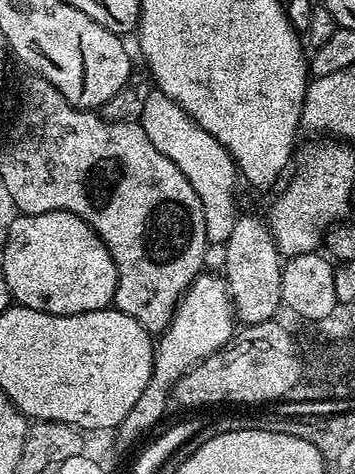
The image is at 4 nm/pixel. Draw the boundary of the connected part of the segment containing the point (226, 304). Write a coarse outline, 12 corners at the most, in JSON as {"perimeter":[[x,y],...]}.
{"perimeter":[[201,273],[155,343],[155,368],[117,428],[133,446],[166,413],[182,375],[226,347],[227,280]]}

